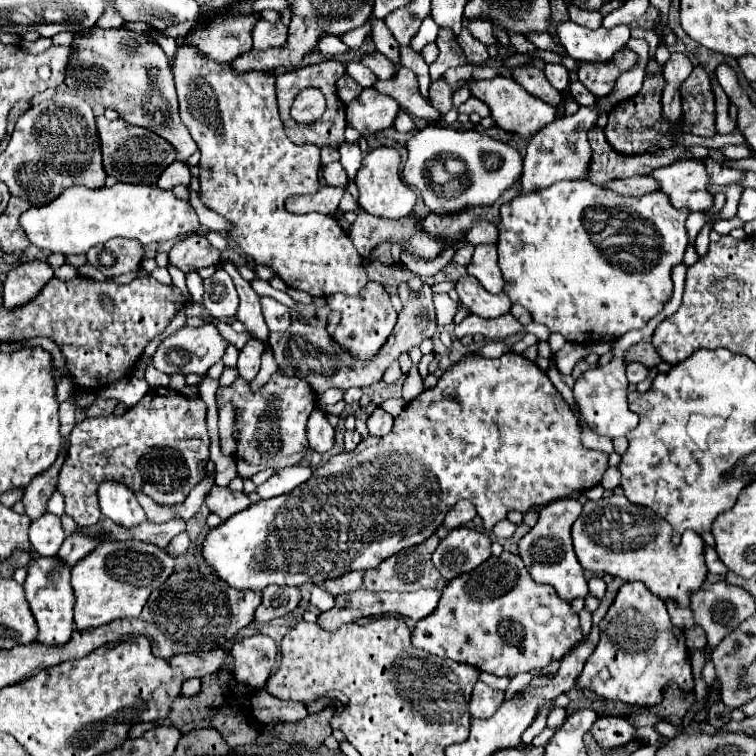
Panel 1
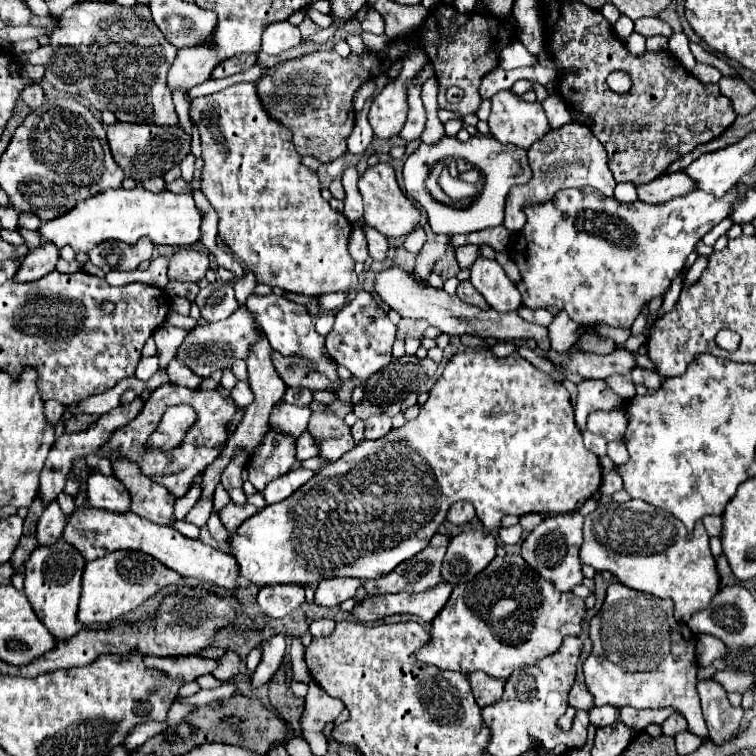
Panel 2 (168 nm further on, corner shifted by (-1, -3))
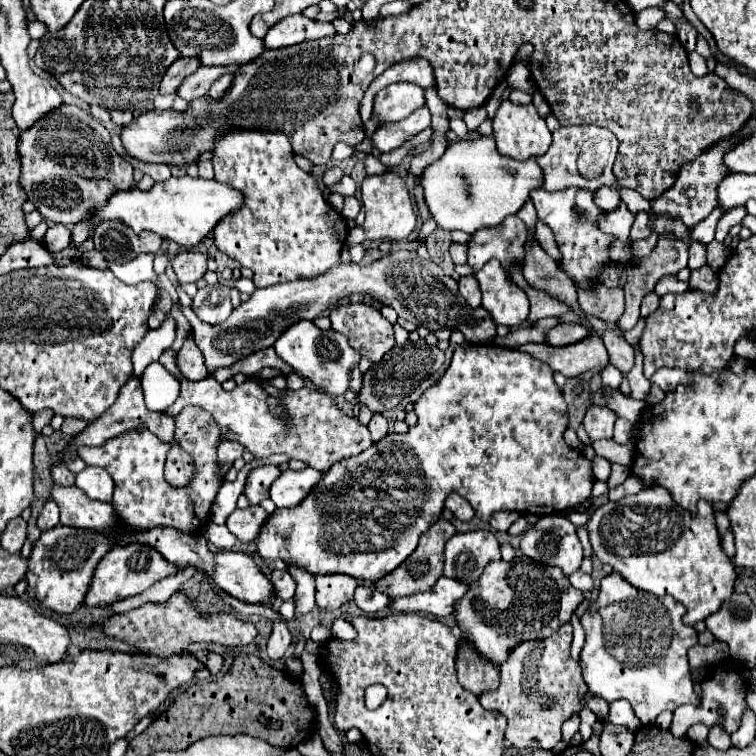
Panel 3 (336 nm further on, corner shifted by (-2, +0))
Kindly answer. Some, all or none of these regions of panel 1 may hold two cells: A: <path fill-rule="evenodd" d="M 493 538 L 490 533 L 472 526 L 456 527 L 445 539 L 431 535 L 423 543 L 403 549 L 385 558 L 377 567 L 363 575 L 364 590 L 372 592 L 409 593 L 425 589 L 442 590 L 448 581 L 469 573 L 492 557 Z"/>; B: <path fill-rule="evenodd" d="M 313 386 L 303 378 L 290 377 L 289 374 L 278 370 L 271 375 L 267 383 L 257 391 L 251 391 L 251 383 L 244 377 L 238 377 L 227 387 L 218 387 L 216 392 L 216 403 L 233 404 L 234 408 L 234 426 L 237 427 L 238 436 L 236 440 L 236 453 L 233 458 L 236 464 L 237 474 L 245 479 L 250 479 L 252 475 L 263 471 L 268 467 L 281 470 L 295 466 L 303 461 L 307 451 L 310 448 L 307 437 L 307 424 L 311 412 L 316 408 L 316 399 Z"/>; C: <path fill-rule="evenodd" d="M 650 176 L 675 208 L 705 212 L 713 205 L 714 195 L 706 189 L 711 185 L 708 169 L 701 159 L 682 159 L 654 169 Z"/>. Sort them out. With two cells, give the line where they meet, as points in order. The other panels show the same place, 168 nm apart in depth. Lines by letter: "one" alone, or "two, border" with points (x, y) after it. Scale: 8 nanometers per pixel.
A: two, border (440, 540), (433, 549), (431, 562), (433, 567), (447, 581)
B: one
C: one

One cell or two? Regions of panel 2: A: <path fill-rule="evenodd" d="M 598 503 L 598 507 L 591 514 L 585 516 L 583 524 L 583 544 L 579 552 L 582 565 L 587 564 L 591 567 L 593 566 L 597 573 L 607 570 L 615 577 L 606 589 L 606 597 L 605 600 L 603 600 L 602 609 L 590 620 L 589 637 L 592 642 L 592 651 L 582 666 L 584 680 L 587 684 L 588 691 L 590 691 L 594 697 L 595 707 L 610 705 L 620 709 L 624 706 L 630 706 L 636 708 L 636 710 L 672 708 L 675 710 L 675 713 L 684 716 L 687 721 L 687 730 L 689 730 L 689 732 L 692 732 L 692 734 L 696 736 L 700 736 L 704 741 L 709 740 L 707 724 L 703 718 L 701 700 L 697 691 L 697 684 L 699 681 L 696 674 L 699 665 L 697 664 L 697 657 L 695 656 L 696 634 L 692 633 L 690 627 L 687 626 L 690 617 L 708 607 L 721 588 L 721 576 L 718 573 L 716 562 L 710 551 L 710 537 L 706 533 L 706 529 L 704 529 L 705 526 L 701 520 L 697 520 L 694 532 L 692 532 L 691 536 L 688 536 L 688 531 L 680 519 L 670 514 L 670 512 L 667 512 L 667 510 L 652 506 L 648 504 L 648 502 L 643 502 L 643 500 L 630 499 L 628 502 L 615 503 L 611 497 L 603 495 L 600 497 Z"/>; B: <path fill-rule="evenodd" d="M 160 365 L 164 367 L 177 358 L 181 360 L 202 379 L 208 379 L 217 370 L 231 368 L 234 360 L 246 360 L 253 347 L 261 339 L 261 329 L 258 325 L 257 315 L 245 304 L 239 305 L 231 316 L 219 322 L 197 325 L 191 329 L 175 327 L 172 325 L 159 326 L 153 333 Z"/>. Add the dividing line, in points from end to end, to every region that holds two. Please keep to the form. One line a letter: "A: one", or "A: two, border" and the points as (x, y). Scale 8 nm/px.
A: two, border (614, 580), (639, 591), (670, 598), (673, 614), (686, 623)
B: two, border (189, 329), (179, 346), (176, 357)

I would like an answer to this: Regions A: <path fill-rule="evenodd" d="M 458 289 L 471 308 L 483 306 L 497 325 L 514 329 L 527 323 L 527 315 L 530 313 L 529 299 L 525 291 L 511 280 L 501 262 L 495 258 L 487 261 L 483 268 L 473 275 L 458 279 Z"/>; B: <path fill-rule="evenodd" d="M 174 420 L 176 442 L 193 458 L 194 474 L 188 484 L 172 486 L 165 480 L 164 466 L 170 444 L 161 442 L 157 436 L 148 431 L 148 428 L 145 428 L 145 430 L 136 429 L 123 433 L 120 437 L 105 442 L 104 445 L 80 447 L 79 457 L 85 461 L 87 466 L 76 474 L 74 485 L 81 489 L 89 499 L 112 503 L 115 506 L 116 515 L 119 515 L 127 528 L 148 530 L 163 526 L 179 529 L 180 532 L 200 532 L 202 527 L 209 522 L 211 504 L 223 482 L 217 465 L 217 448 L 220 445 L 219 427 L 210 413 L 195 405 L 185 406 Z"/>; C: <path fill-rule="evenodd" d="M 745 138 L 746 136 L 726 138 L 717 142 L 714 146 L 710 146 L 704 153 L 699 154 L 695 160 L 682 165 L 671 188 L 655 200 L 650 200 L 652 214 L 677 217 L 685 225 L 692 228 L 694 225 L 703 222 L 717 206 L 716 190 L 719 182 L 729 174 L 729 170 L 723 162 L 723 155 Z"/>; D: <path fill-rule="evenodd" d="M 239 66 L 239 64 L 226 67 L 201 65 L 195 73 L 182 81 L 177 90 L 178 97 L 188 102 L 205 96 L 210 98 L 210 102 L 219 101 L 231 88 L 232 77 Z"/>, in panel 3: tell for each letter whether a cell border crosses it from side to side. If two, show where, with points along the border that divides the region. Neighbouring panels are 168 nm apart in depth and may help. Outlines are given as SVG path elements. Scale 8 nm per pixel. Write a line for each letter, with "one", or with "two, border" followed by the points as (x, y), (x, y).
A: two, border (474, 274), (481, 293), (480, 305)
B: two, border (87, 466), (101, 466), (111, 477), (114, 483), (112, 502)
C: one
D: two, border (233, 74), (222, 74), (209, 87), (206, 96)

